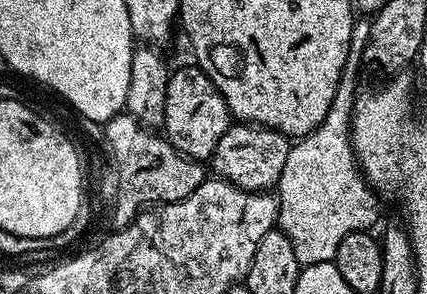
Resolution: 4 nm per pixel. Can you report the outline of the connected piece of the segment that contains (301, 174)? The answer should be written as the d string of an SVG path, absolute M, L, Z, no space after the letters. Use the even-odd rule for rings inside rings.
M351 50L348 58L344 58L340 82L336 82L336 95L332 97L332 106L328 106L328 114L324 114L324 122L307 136L291 143L288 162L284 162L284 170L276 185L277 227L292 242L292 250L296 250L296 258L302 266L333 261L342 239L348 238L348 234L353 232L373 229L373 224L378 220L379 197L375 189L366 183L366 177L362 175L358 161L354 158L354 148L350 145L350 117L354 114L354 101L359 91L358 71L361 68L364 68L363 57L357 51Z

